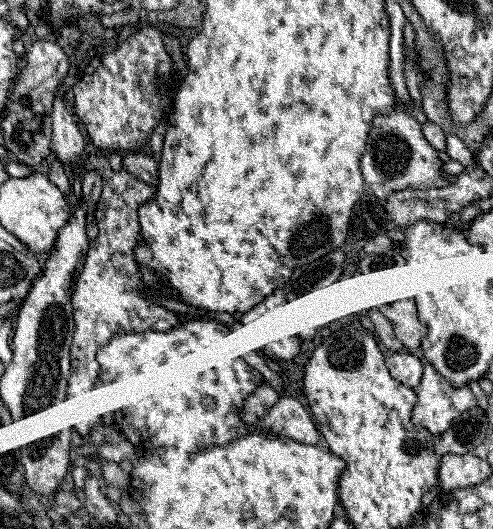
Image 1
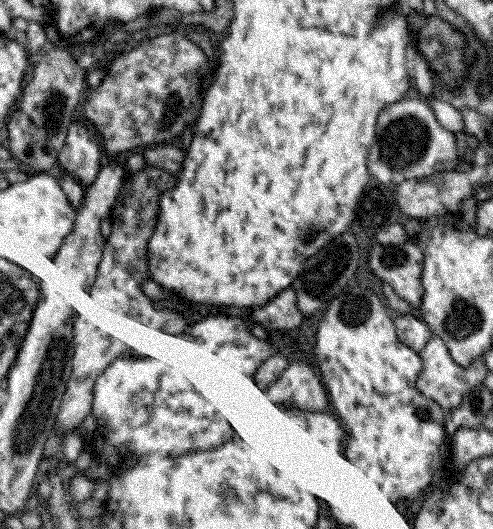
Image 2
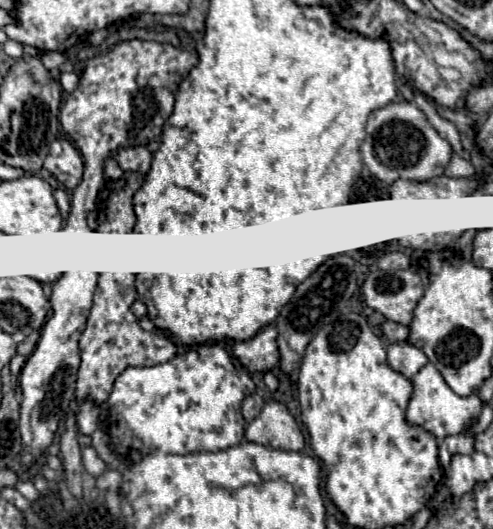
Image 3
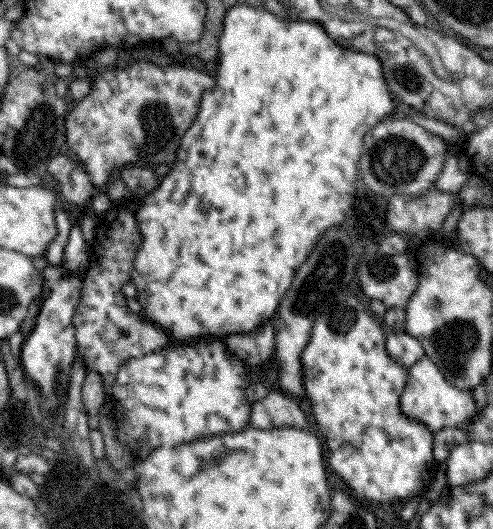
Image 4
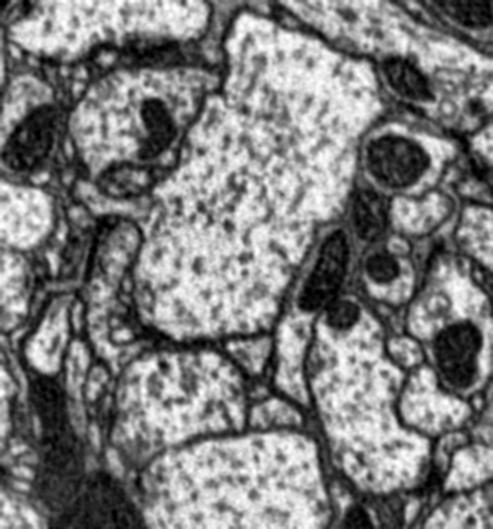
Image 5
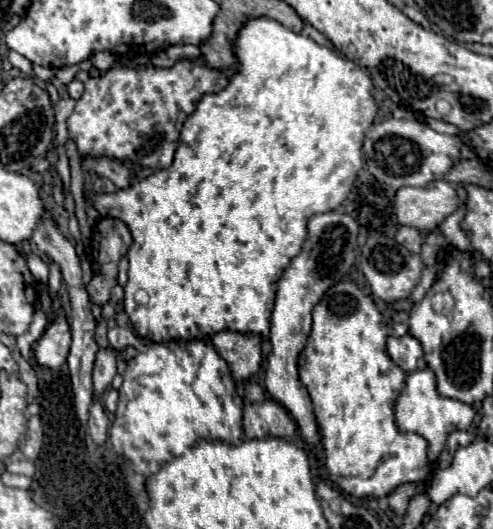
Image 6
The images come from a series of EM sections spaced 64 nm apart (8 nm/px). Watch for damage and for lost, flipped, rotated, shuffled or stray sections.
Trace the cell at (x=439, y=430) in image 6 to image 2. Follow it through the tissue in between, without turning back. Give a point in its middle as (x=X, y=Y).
(x=443, y=380)

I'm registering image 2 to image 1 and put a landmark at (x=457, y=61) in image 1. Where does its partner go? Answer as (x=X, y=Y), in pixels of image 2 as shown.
(x=478, y=41)

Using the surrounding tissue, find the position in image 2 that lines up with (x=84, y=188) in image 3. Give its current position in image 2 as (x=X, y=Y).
(x=99, y=186)

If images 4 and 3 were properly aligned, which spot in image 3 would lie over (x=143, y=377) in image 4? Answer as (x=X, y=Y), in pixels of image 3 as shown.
(x=143, y=389)

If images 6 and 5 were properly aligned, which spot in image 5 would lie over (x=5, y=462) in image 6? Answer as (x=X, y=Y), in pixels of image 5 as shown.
(x=1, y=465)

